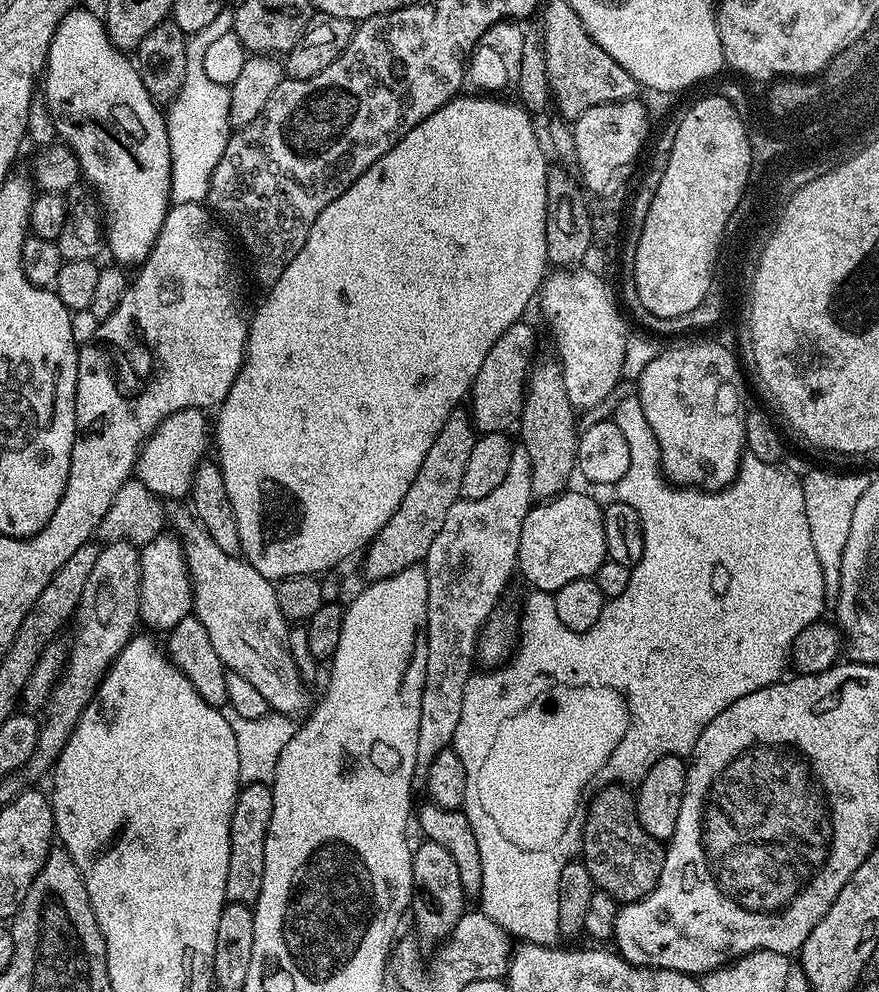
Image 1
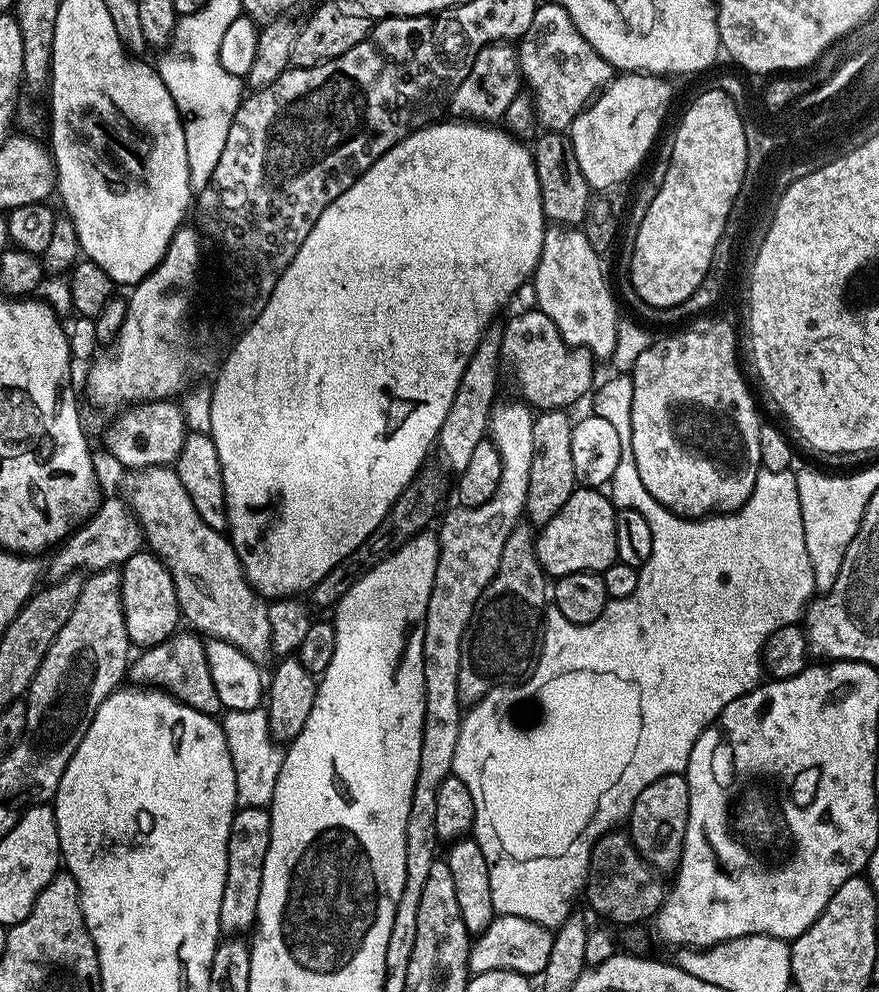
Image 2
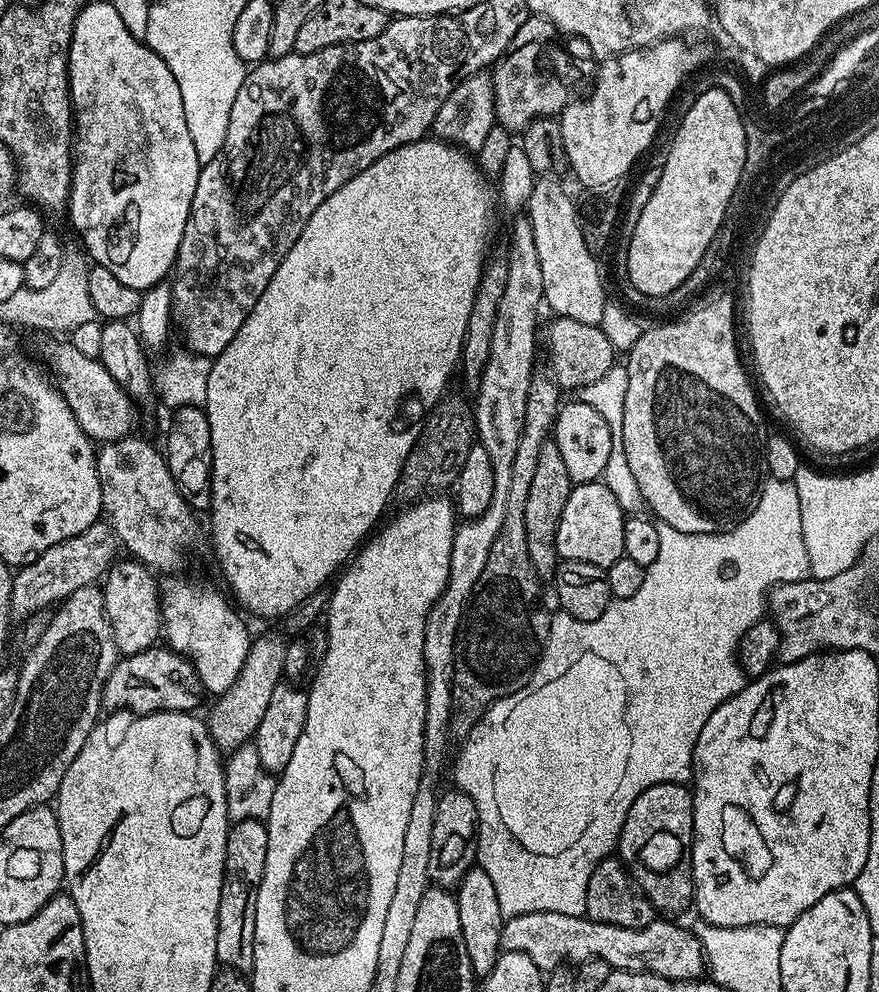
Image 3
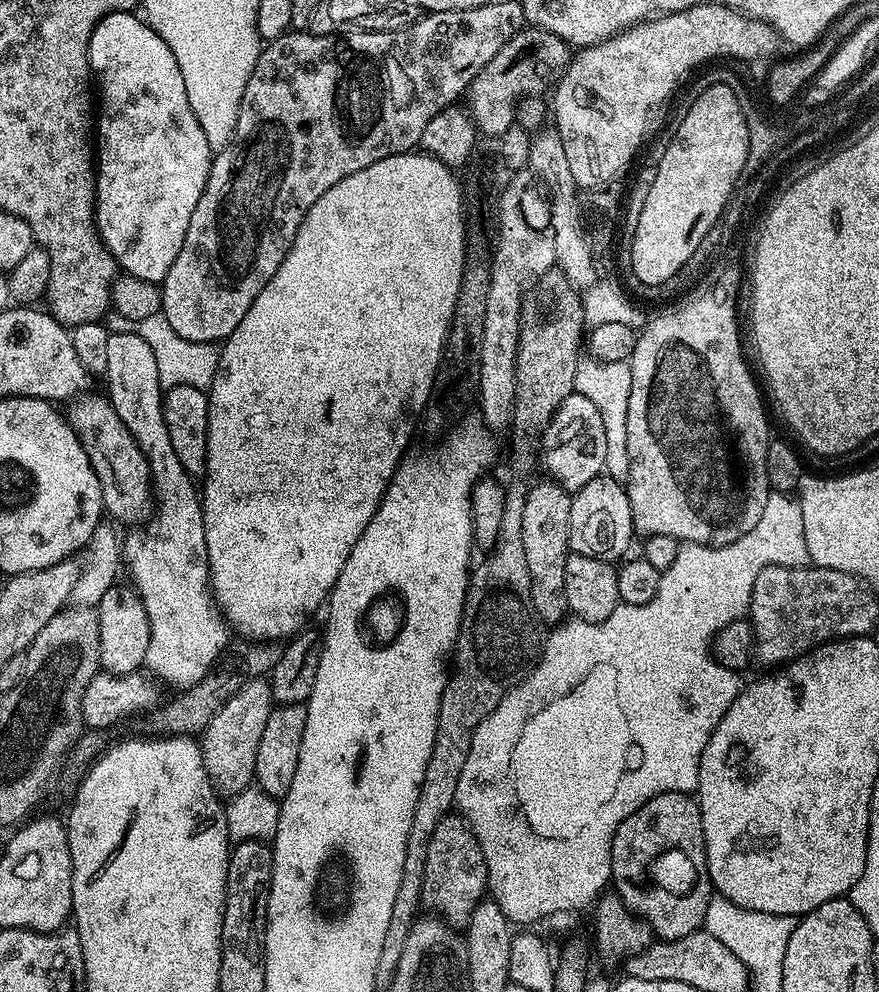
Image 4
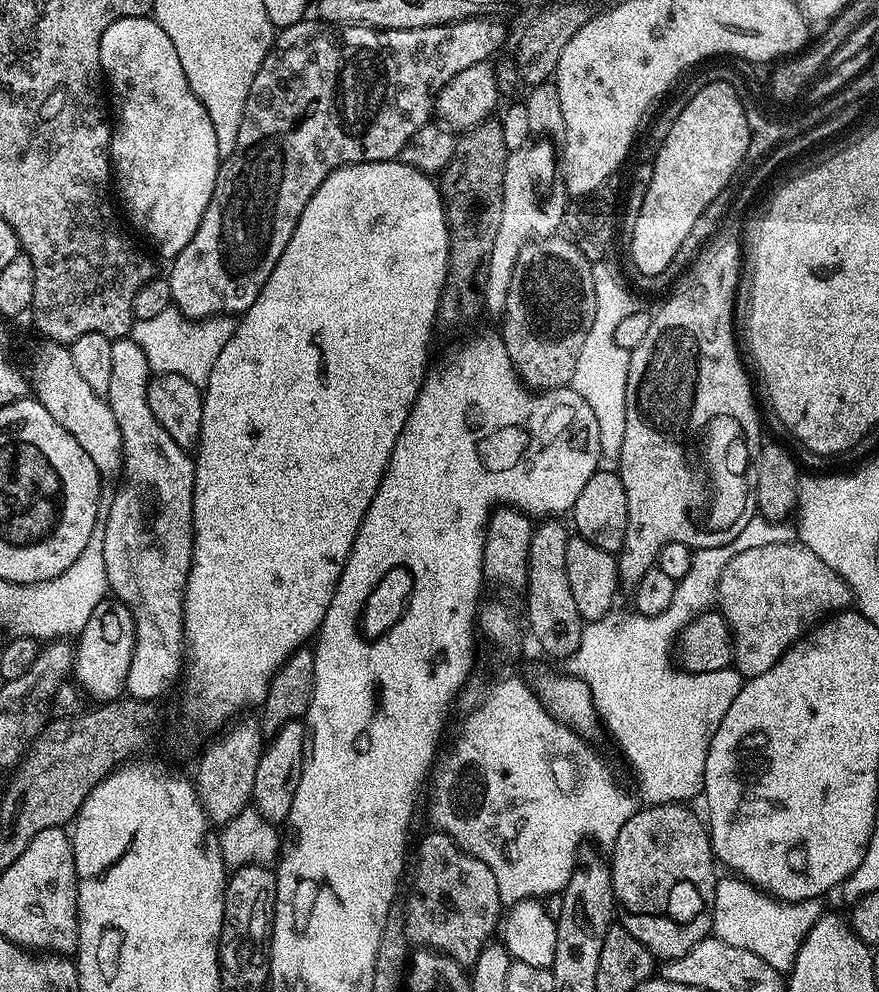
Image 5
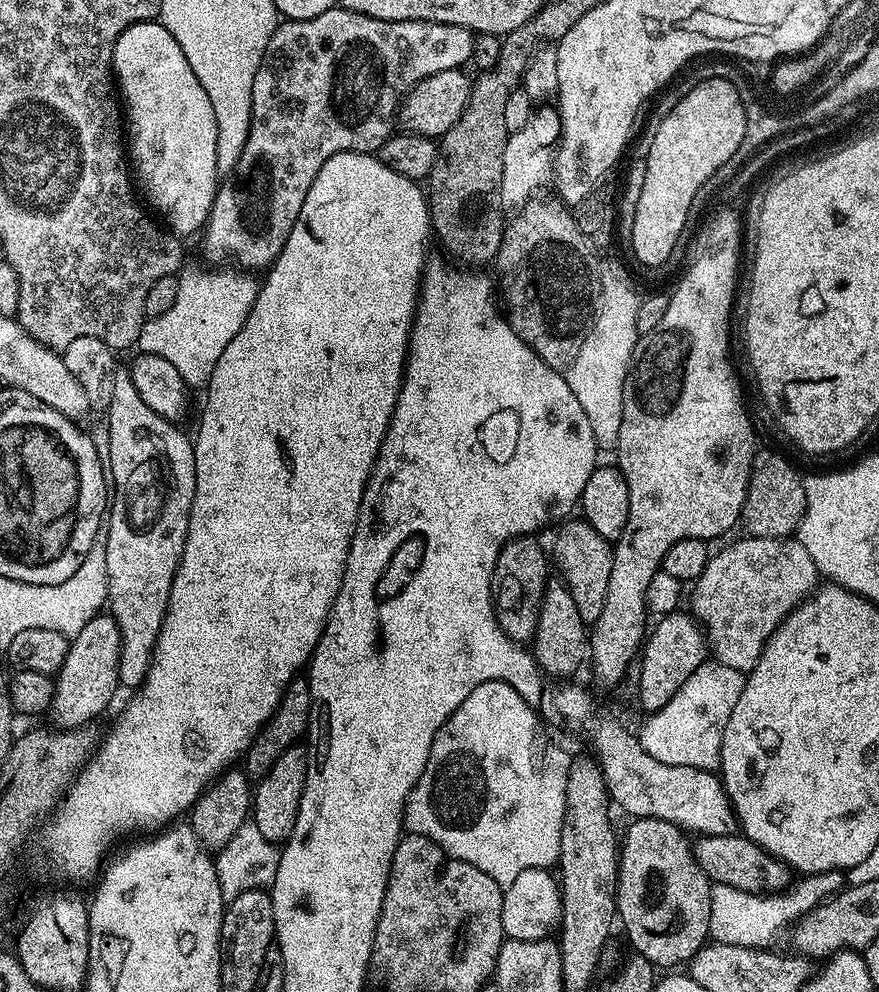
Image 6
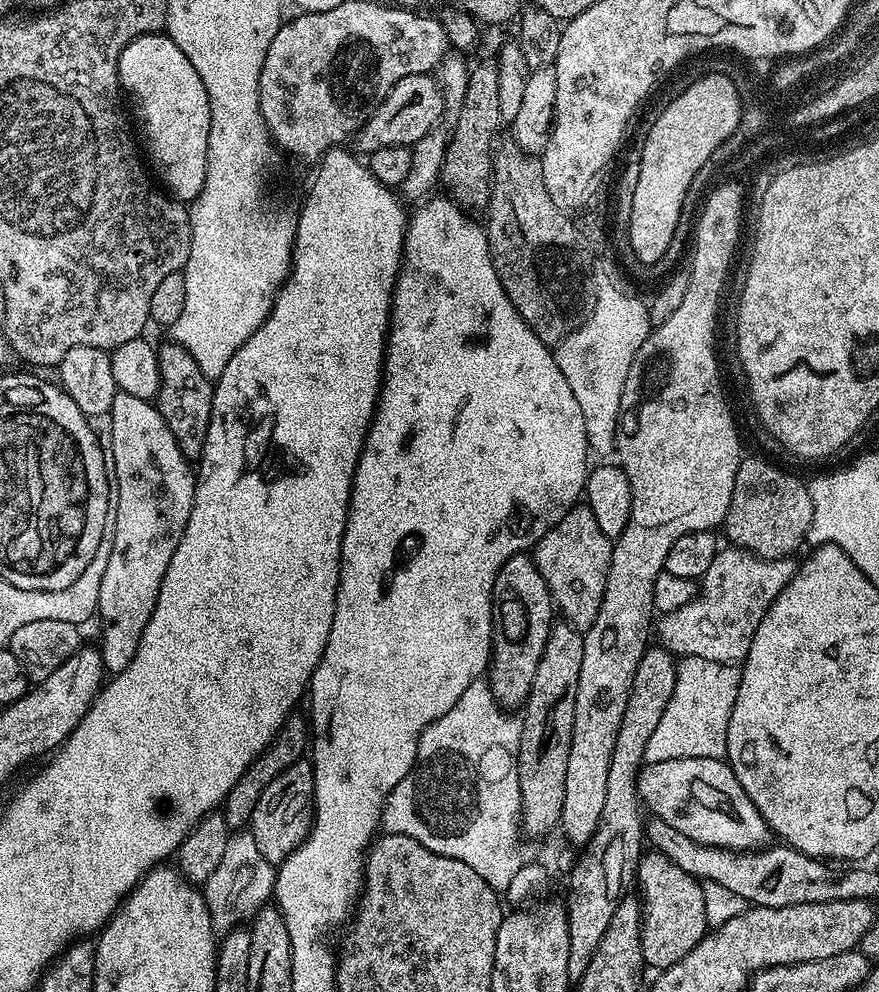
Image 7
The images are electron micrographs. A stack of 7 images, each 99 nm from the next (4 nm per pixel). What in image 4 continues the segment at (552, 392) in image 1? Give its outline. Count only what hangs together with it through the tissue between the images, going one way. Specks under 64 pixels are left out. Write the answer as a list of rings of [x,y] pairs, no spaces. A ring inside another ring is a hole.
[[[533,483],[529,487],[526,507],[522,514],[522,546],[526,550],[526,566],[532,579],[530,598],[534,602],[534,610],[545,625],[556,626],[569,615],[564,579],[566,558],[570,554],[568,535],[572,496],[560,484],[547,483]]]

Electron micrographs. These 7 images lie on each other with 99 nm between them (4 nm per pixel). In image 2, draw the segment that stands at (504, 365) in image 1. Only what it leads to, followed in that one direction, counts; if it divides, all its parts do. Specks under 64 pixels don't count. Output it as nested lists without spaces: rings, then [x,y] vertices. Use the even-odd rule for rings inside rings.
[[[538,310],[532,312],[520,312],[513,318],[509,324],[503,325],[502,350],[500,351],[503,363],[512,371],[512,376],[516,379],[516,384],[520,387],[519,395],[533,409],[536,410],[568,410],[571,404],[576,404],[584,395],[587,397],[593,391],[594,383],[592,379],[596,376],[596,368],[592,353],[584,348],[569,348],[568,344],[562,338],[558,326],[546,318]]]

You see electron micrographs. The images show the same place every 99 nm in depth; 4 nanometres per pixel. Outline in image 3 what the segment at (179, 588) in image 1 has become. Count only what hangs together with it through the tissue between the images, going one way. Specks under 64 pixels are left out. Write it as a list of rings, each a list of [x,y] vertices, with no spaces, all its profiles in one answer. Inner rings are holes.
[[[135,558],[117,559],[103,577],[106,618],[110,618],[116,651],[121,657],[145,651],[161,639],[160,584],[156,578],[153,569]]]

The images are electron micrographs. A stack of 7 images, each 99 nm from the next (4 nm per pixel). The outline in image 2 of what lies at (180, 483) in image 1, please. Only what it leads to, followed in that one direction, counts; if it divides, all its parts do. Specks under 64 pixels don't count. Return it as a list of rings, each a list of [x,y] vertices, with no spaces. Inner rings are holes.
[[[175,399],[145,400],[125,407],[103,429],[108,452],[125,469],[158,468],[175,465],[184,445],[186,425],[179,403]]]

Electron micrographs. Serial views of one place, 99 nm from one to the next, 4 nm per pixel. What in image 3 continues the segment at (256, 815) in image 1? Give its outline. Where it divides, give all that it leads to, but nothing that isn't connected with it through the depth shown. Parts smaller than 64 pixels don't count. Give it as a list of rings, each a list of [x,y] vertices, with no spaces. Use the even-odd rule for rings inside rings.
[[[238,820],[229,827],[224,859],[222,898],[218,902],[216,959],[223,967],[251,973],[254,966],[254,922],[258,914],[258,894],[266,874],[268,825],[263,820]]]

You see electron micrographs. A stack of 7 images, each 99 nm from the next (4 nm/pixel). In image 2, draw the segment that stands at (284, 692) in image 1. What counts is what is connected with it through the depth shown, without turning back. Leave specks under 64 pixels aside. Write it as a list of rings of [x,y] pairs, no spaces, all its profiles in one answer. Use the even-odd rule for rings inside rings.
[[[175,467],[134,468],[123,474],[122,499],[140,523],[147,547],[155,552],[168,568],[174,582],[181,617],[187,623],[189,620],[197,633],[206,632],[207,637],[226,640],[238,646],[238,650],[245,652],[250,659],[264,662],[272,652],[268,604],[265,597],[261,596],[246,578],[231,539],[224,532],[206,526],[206,522],[198,518],[198,510],[194,510],[194,502],[190,502],[190,494],[186,494],[186,486],[182,486],[182,478],[178,478]]]

